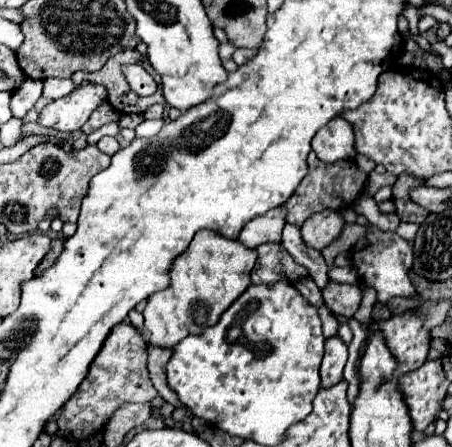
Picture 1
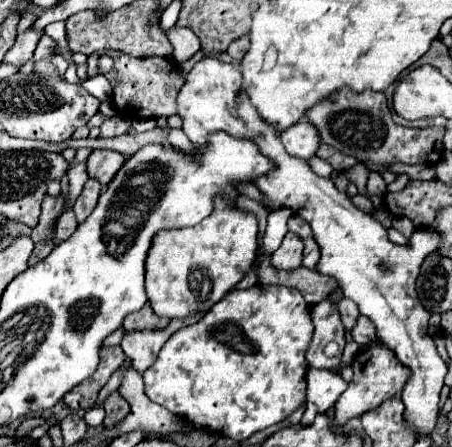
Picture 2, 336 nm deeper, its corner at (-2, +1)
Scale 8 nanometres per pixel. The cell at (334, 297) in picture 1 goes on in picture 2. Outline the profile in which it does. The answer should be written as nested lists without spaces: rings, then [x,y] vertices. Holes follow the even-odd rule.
[[[359,315],[357,325],[351,329],[351,335],[353,335],[355,343],[359,343],[359,345],[367,345],[369,341],[375,339],[375,325],[369,321],[369,317]]]

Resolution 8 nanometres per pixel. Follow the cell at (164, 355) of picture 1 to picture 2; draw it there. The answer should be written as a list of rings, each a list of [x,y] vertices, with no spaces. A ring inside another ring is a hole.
[[[145,305],[141,311],[127,315],[123,329],[125,331],[137,331],[137,329],[165,329],[165,325],[169,325],[167,319],[161,319],[153,313],[153,309],[149,305]]]

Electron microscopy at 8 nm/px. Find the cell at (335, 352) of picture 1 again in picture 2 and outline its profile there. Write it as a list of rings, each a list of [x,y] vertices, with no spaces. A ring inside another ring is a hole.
[[[309,369],[307,373],[307,411],[301,419],[303,425],[313,423],[317,413],[323,413],[335,405],[341,393],[347,389],[347,381],[329,369]]]

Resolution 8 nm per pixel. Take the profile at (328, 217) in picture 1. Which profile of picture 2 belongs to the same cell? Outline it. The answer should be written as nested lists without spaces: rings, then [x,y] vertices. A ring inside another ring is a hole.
[[[289,231],[283,237],[281,247],[273,253],[271,263],[277,269],[297,269],[297,267],[301,267],[301,261],[303,261],[303,247],[305,247],[303,239],[297,233]]]

